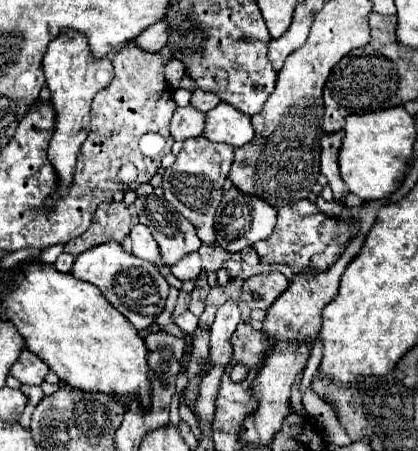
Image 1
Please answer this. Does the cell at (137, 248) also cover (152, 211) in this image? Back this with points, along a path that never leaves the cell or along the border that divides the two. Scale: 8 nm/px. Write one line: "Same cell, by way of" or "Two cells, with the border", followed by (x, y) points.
Two cells, with the border (136, 221), (147, 224), (150, 228), (158, 244), (163, 265)

